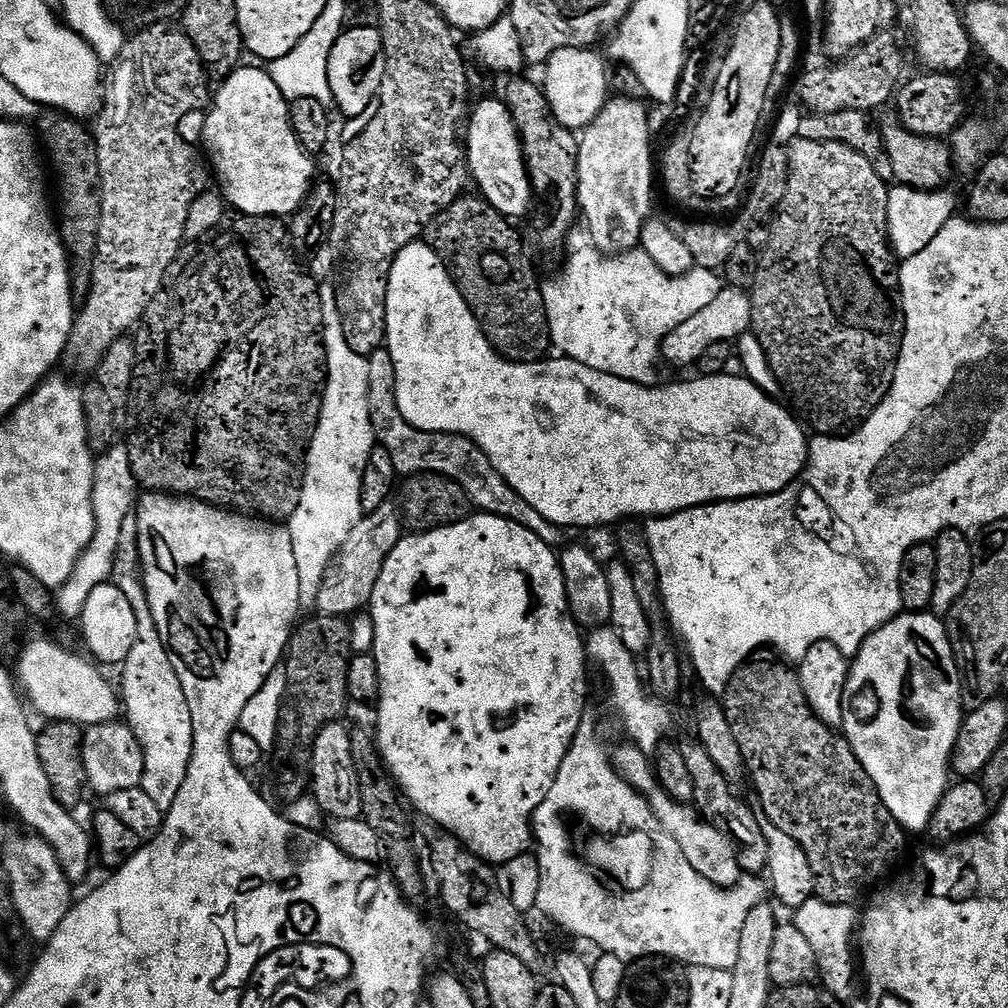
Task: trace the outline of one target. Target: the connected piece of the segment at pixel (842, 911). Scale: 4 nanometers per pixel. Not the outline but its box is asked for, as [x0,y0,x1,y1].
[794,898,858,1002]

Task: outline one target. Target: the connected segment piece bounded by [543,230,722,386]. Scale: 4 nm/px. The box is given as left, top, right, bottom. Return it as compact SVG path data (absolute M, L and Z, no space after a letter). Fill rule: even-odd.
M587 230L569 232L566 248L569 256L564 264L564 273L543 285L544 305L553 345L557 349L560 347L567 359L582 362L594 370L614 374L623 380L632 380L636 384L655 385L656 363L661 363L664 339L675 328L682 326L686 318L694 318L698 310L710 306L710 302L718 298L722 287L721 277L713 269L699 266L693 266L681 276L672 276L663 272L654 258L650 258L650 254L643 250L609 254L596 245Z

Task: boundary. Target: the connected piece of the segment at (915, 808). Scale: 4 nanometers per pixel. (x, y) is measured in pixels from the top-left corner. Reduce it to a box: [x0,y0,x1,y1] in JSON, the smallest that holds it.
[842,610,966,833]

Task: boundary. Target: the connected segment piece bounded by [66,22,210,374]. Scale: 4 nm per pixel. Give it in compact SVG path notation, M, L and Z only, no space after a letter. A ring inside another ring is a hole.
M165 22L163 24L152 24L149 28L139 29L133 36L136 36L133 40L132 37L125 39L124 49L120 51L118 57L118 64L128 68L128 72L132 77L129 80L122 81L121 84L114 85L112 92L110 88L94 120L94 123L96 123L94 139L96 141L96 149L98 150L98 162L100 163L102 218L100 219L100 233L96 239L96 258L92 266L92 289L84 305L75 313L66 349L66 360L69 360L78 371L88 372L88 374L95 373L97 366L102 362L102 358L110 350L110 346L114 346L114 342L127 337L143 321L150 302L158 294L158 290L162 286L170 266L174 263L177 254L179 254L180 249L186 243L184 235L186 234L186 217L190 215L190 206L194 206L196 199L204 192L209 191L210 188L210 184L208 184L208 168L204 165L205 157L198 151L197 145L188 144L182 138L182 134L178 134L178 122L182 122L182 118L186 114L201 111L209 103L210 88L208 92L208 80L210 81L210 73L208 69L205 68L202 58L194 46L194 42L185 34L183 27L179 23Z

